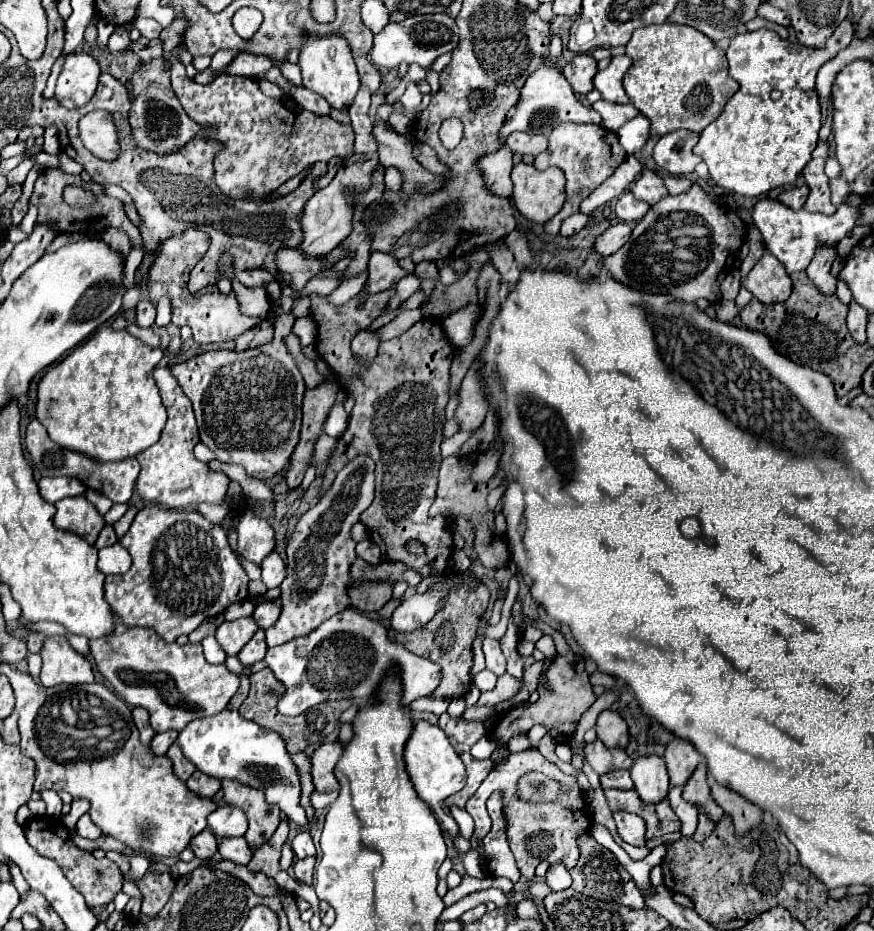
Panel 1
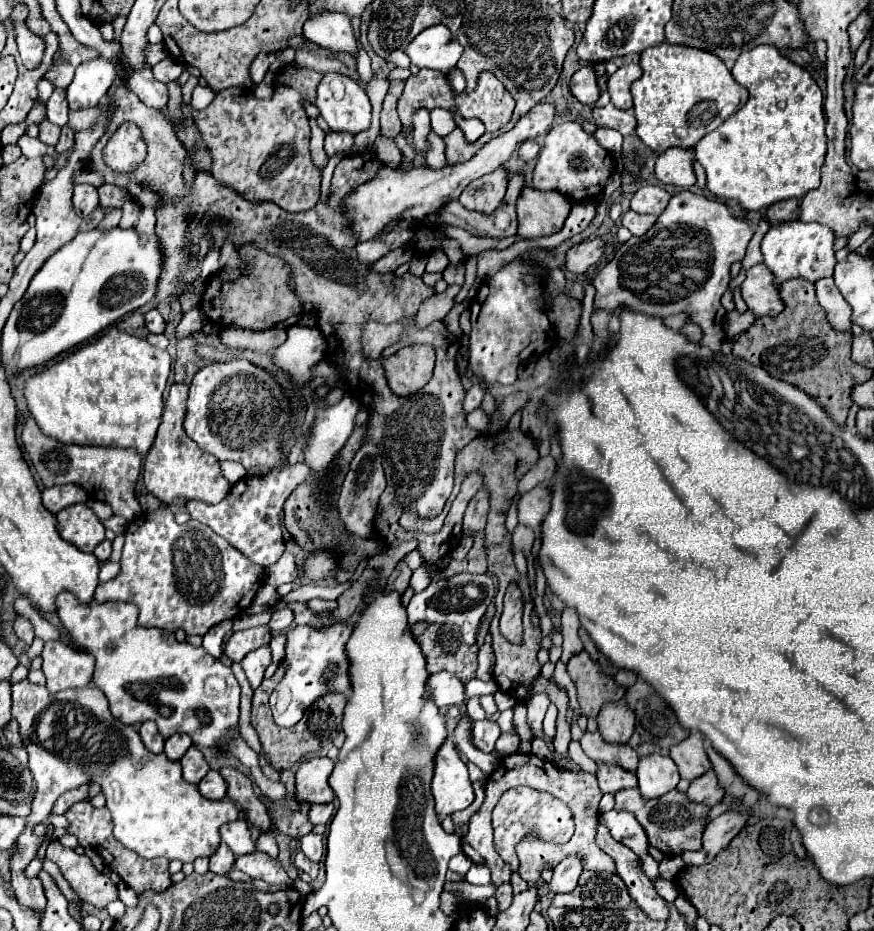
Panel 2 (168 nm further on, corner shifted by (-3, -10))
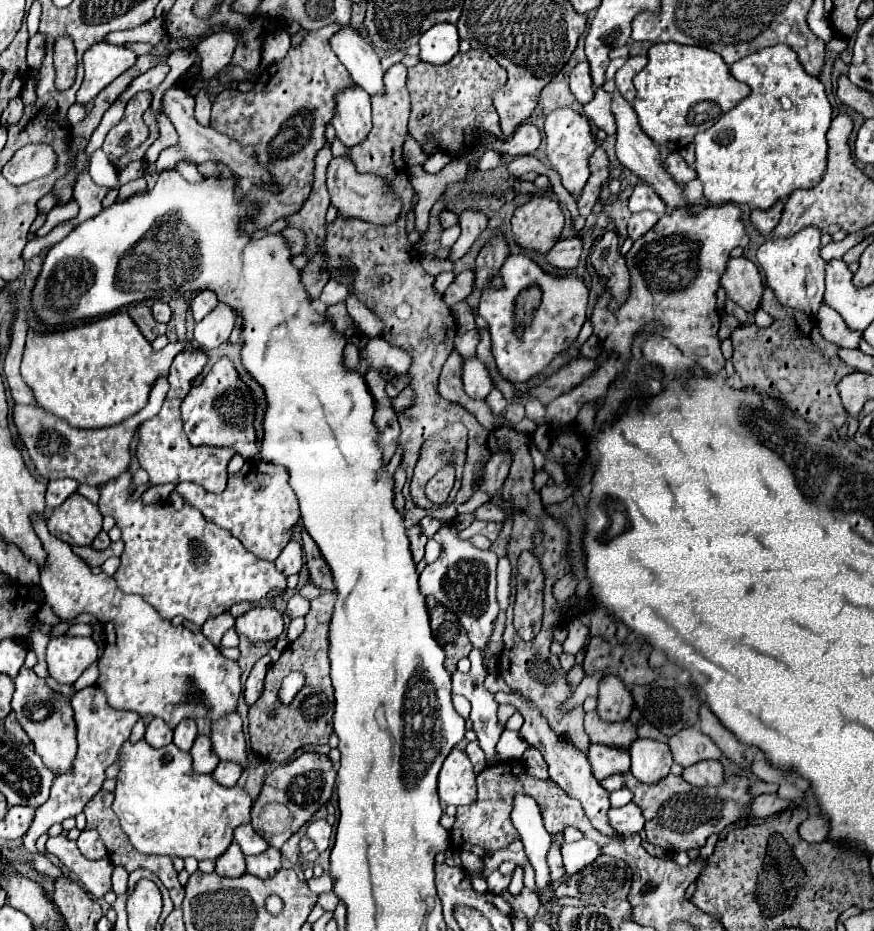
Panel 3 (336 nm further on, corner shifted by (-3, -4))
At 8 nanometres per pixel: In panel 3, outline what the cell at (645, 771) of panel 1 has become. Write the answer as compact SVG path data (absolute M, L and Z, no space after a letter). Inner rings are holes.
M636 739L628 749L632 759L632 775L644 783L658 783L670 773L670 747L656 739Z

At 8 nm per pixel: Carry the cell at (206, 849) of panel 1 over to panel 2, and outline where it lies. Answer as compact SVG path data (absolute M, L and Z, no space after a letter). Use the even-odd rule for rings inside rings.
M220 843L216 853L210 857L210 871L218 873L218 875L226 875L232 869L234 859L236 859L236 855L232 851L228 851L228 847L224 843Z

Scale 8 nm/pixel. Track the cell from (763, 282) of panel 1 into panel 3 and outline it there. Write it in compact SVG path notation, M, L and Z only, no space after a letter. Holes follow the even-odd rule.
M728 259L720 287L724 287L726 297L740 305L746 313L754 313L762 301L762 277L750 259Z

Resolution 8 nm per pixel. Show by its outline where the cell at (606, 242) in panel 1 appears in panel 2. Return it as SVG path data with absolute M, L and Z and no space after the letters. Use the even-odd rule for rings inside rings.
M590 239L574 245L566 255L566 267L572 273L584 273L590 265L598 263L606 251L606 243L602 239Z

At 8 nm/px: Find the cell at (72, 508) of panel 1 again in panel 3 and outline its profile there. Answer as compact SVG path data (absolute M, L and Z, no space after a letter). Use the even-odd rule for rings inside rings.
M74 493L72 497L68 497L68 501L64 501L60 507L56 507L50 517L48 517L48 531L70 543L70 545L92 545L94 537L102 531L102 515L100 515L100 509L98 505L90 503L86 497Z

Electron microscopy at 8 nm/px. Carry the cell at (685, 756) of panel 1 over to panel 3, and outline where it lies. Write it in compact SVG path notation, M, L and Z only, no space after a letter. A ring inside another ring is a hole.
M692 725L688 729L680 729L680 733L672 735L668 741L672 749L672 757L678 765L690 767L704 759L720 759L720 749L714 741L700 731L700 727Z

